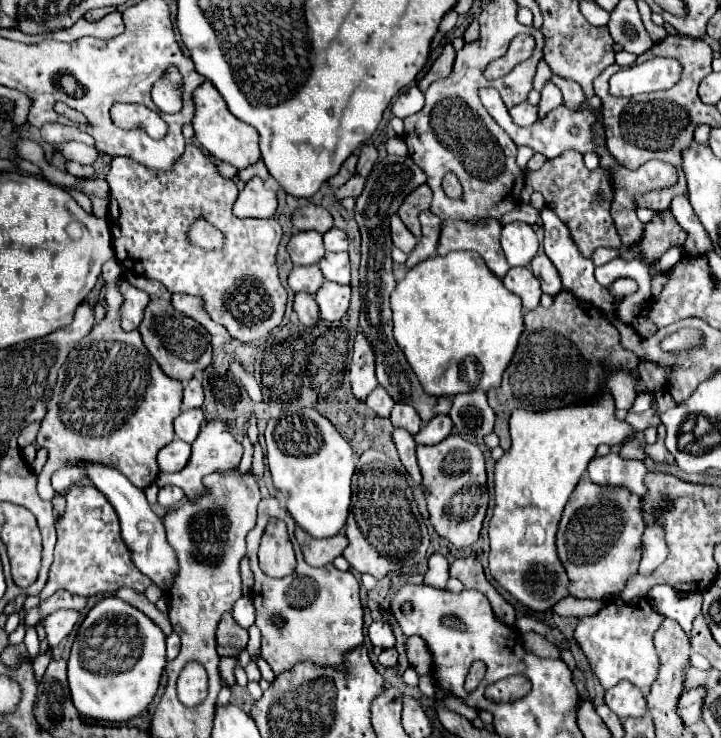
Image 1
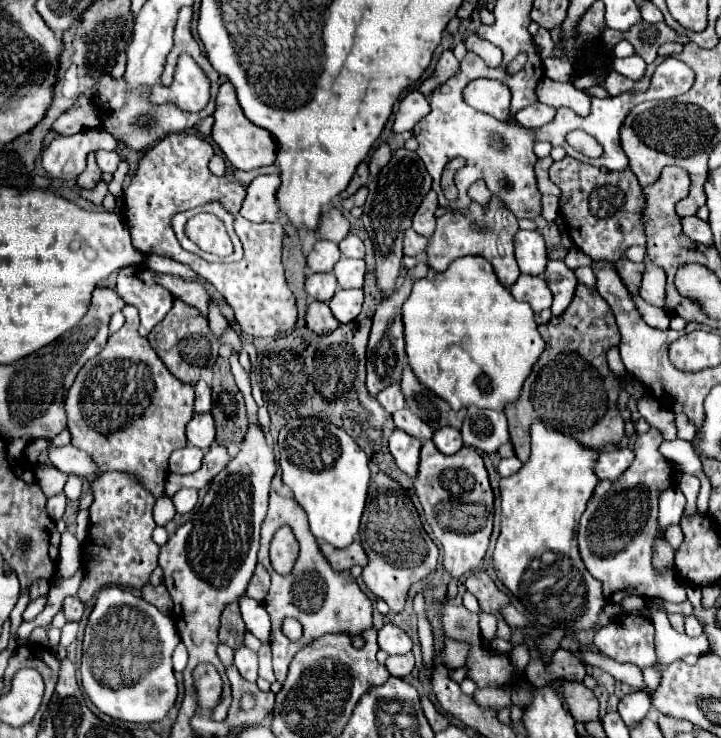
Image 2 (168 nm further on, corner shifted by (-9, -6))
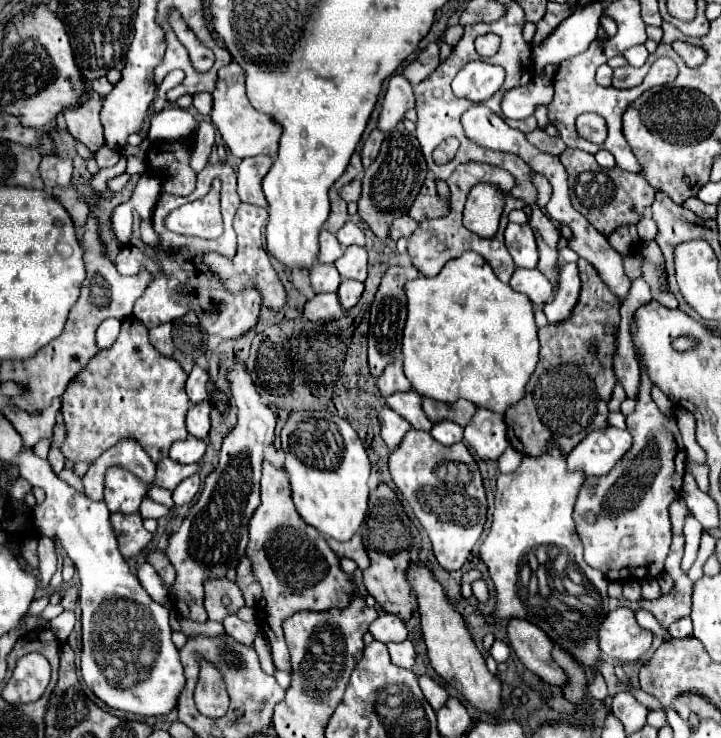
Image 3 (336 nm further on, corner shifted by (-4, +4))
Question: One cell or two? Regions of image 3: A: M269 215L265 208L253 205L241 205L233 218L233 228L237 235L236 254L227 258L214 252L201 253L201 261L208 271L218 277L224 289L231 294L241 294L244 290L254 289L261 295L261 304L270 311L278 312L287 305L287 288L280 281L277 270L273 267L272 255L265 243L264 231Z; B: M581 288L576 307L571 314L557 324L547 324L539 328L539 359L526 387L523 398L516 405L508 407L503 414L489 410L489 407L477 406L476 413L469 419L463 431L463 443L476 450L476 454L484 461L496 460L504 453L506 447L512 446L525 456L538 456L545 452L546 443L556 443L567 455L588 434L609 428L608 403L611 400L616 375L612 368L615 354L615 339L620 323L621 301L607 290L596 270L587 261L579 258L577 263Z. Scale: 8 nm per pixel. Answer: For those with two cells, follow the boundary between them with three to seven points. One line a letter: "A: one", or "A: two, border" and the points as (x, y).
A: one
B: two, border (504, 415), (506, 439), (509, 444)

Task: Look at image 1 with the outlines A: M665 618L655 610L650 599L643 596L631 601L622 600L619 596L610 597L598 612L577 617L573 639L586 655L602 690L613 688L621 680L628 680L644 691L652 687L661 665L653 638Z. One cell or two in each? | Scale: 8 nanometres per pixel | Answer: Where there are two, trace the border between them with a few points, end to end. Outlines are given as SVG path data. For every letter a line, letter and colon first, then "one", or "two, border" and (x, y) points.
A: one

